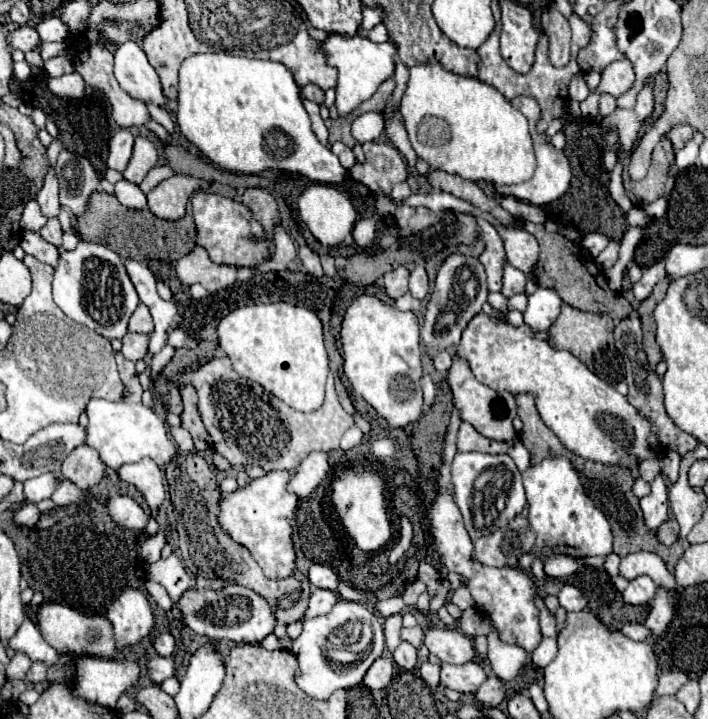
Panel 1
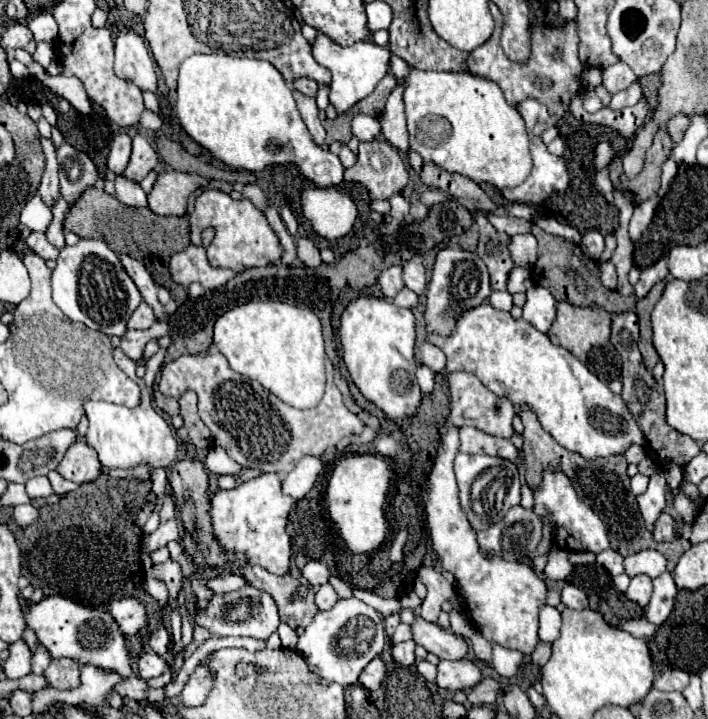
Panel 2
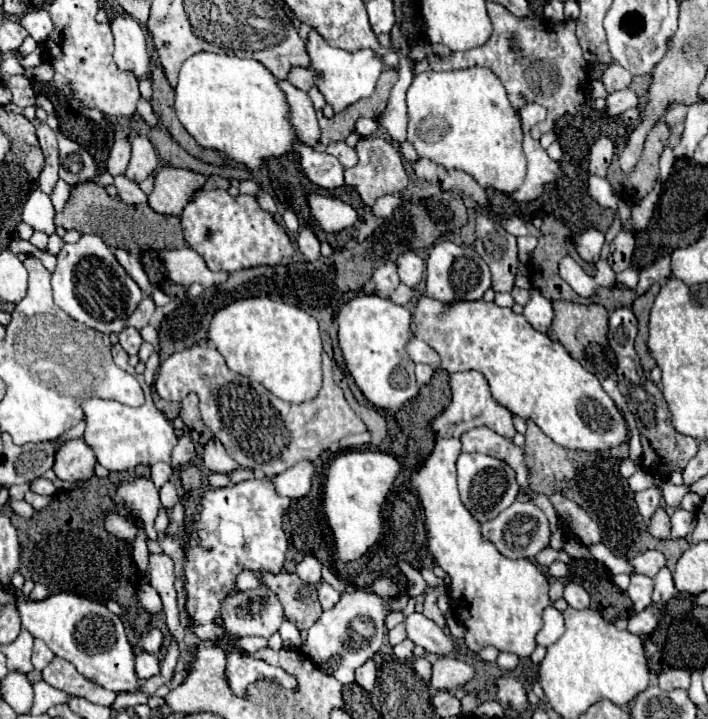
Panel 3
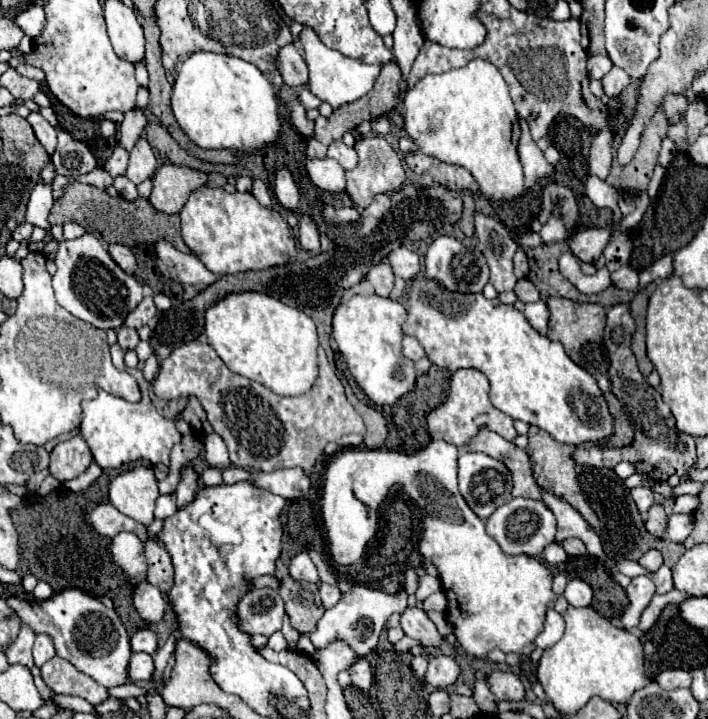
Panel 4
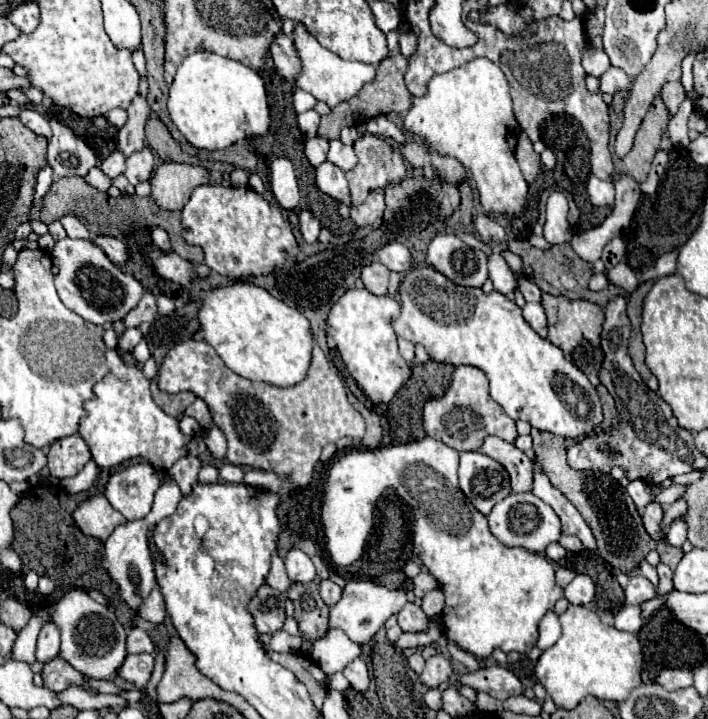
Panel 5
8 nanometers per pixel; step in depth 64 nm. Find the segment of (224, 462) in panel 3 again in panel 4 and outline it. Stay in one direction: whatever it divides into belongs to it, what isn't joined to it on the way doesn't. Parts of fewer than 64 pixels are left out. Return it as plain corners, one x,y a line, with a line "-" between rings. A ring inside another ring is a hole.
212,432
204,438
204,450
206,450
206,462
212,466
212,468
218,468
218,470
224,470
228,466
232,466
230,458
228,458
228,450
226,450
226,444
224,440

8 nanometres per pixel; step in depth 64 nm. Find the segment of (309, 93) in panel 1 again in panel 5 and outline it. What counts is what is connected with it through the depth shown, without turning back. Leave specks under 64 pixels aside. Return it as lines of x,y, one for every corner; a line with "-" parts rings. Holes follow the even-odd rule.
278,34
272,44
270,54
272,54
272,60
274,60
278,74
284,80
294,82
296,76
300,76
300,58
296,56
296,48
292,44
292,38
288,38
286,34

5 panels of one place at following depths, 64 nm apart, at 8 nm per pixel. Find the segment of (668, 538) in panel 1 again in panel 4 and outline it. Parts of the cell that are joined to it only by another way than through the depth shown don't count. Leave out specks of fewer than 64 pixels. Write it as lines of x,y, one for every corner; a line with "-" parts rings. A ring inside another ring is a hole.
654,504
648,512
648,520
646,520
646,528
652,536
656,538
662,538
664,532
666,532
666,526
668,526
668,518
666,518
666,512
660,504

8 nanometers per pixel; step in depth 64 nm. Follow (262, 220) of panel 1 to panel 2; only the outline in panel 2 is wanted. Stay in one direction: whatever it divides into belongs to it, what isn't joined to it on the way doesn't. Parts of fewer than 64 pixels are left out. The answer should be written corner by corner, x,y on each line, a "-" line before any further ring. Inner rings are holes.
246,184
244,190
242,190
242,196
248,198
260,212
264,212
266,206
268,206
268,198
266,198
266,194
264,194
256,184

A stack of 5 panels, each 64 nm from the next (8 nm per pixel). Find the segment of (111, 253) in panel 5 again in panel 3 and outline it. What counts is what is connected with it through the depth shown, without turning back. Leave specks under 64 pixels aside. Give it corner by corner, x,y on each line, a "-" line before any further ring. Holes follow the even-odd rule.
116,248
114,254
116,254
118,262
122,264
122,268
124,268
124,270
134,278
134,282
142,288
142,292
144,292
146,296
152,296
152,284
150,284
146,272
142,270
142,264
138,262
138,258
134,258
132,254
128,254
126,250
120,250
120,248

